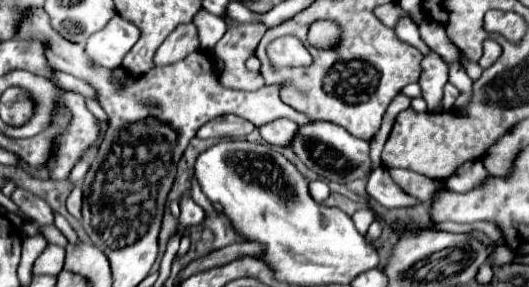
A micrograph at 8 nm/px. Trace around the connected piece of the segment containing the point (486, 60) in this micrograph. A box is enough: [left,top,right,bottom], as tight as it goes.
[480,39,502,69]

